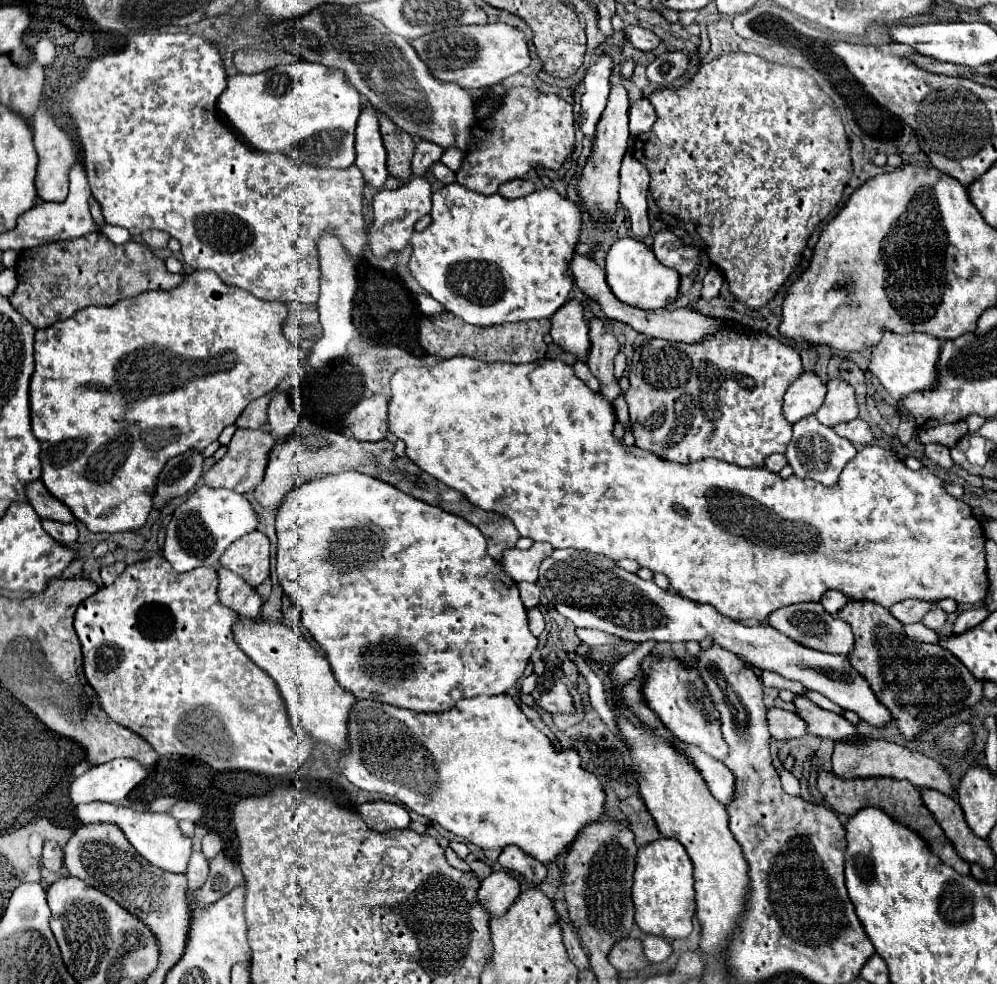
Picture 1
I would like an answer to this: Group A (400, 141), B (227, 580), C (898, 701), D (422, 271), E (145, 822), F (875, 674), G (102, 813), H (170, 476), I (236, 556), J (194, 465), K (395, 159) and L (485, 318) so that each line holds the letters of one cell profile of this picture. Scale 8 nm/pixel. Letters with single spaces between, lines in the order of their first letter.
A K
B
C F
D L
E G
H J
I

